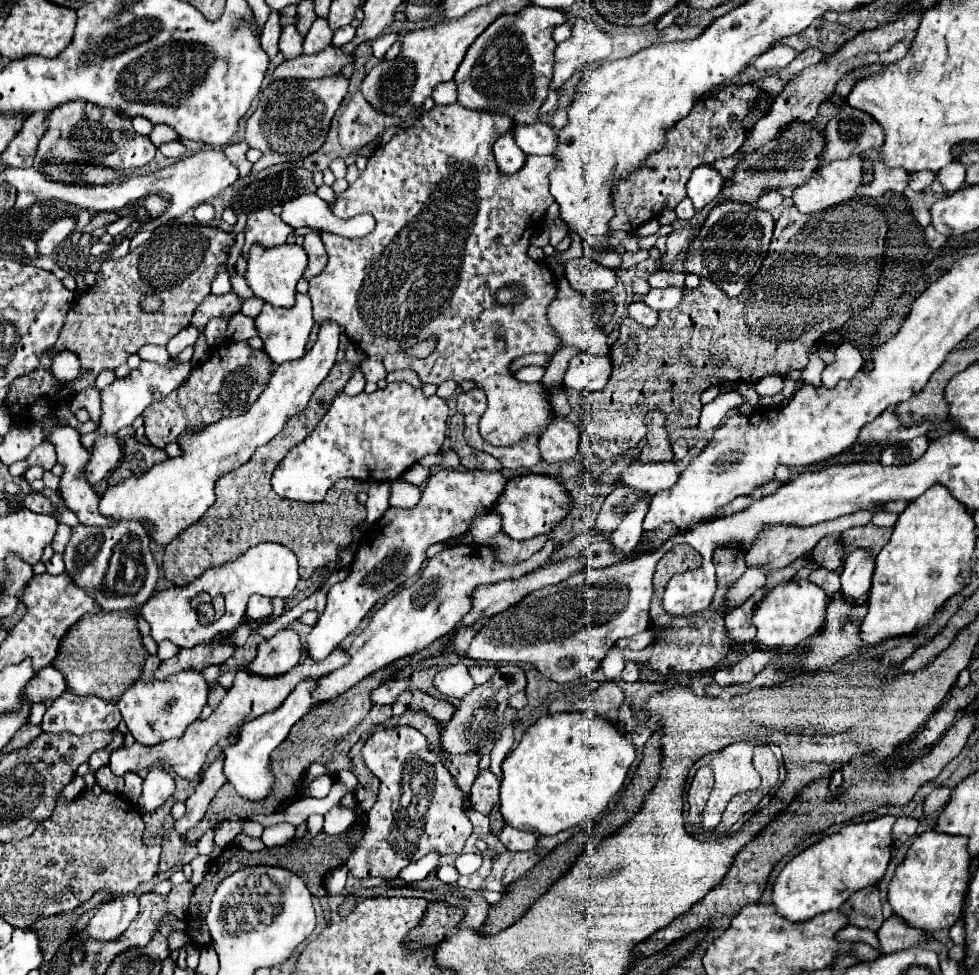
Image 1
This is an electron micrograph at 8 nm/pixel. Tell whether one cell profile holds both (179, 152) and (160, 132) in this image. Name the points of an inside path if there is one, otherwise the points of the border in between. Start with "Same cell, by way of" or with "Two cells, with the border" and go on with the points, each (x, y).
Two cells, with the border (158, 149), (159, 146), (161, 146), (161, 144), (179, 138)

